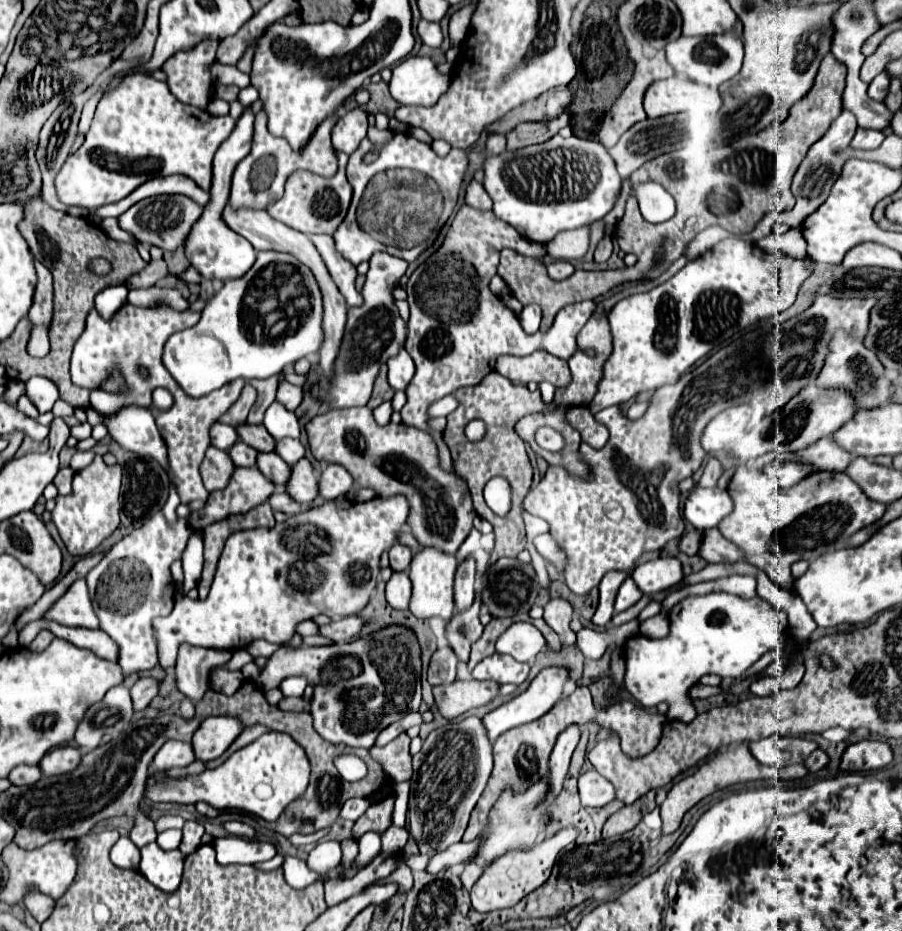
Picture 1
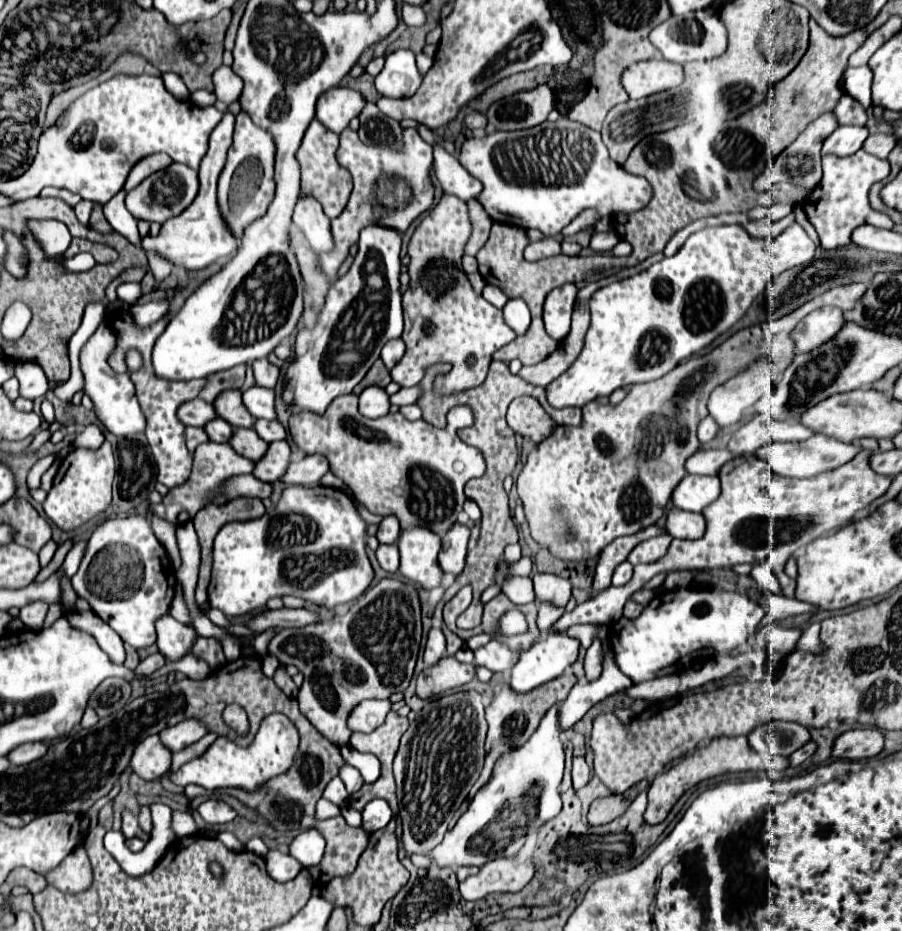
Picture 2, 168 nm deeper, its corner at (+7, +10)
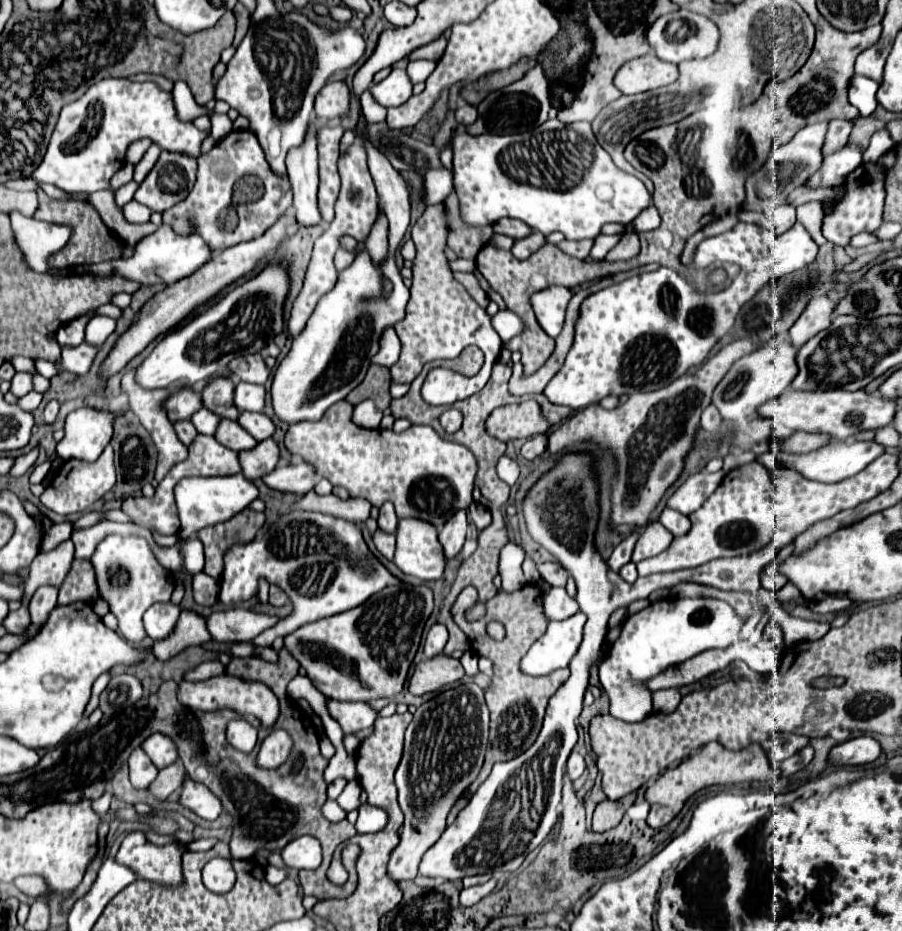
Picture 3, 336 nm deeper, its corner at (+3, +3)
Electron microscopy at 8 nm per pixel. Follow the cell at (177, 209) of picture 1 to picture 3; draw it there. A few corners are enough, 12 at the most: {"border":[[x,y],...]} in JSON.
{"border":[[162,150],[136,200],[154,212],[182,202],[196,158]]}

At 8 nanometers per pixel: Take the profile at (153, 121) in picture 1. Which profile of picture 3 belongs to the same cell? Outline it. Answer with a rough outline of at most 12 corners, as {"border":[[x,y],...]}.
{"border":[[104,78],[62,108],[34,180],[104,190],[146,136],[200,156],[156,84]]}

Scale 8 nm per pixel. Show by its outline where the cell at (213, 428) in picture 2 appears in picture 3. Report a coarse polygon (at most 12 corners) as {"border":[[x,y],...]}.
{"border":[[206,408],[190,420],[200,434],[214,434],[220,418]]}

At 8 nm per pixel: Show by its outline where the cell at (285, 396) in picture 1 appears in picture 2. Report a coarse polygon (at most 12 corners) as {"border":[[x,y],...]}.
{"border":[[268,359],[252,363],[256,383],[276,387],[280,369]]}

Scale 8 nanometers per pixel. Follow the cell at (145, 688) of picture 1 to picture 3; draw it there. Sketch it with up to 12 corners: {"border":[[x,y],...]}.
{"border":[[182,610],[172,634],[154,642],[154,656],[168,660],[186,646],[212,638],[204,616]]}

